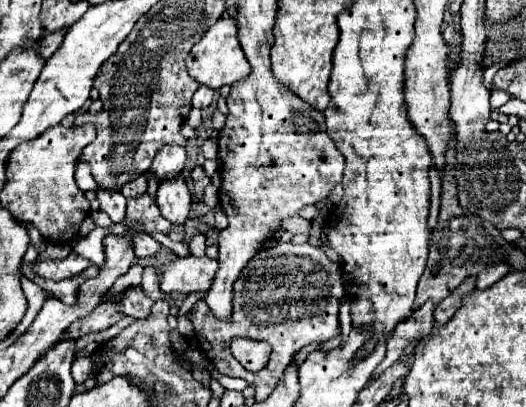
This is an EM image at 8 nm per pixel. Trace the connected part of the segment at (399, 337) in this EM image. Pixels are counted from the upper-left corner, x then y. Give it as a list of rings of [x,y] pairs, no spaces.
[[[426,302],[424,306],[420,306],[408,320],[402,320],[392,336],[388,338],[388,350],[386,350],[386,358],[380,362],[380,366],[374,370],[372,374],[372,380],[378,378],[386,368],[390,368],[400,356],[402,356],[402,350],[406,348],[406,344],[410,344],[412,340],[420,340],[428,334],[428,330],[432,328],[434,324],[434,304],[432,302]]]

